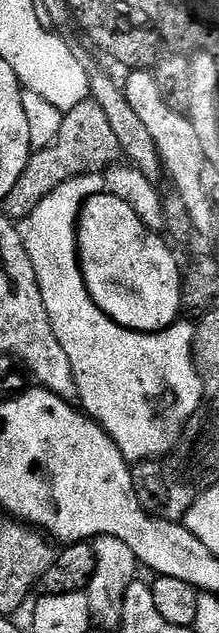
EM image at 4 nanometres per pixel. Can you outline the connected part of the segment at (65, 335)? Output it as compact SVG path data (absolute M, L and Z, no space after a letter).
M102 171L69 178L49 193L40 205L21 221L18 225L19 236L29 254L29 262L33 262L37 286L45 302L53 334L57 336L57 342L61 342L61 347L69 358L69 366L73 368L73 378L79 391L77 400L82 411L111 435L111 440L129 462L147 462L170 455L174 451L187 424L202 404L203 383L194 357L196 327L179 320L161 332L136 332L133 328L121 327L93 302L83 277L83 269L79 266L77 225L87 199L90 196L104 195L106 191L105 175Z

